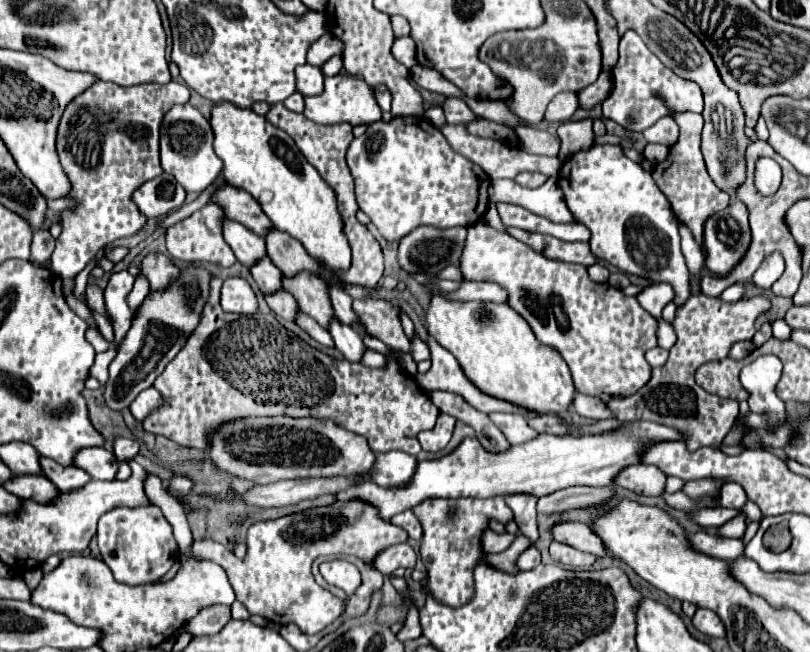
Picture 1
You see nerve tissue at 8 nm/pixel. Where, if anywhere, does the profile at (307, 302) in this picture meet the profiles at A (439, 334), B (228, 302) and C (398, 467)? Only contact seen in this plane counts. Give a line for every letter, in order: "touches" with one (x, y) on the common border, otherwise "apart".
A: apart
B: apart
C: apart

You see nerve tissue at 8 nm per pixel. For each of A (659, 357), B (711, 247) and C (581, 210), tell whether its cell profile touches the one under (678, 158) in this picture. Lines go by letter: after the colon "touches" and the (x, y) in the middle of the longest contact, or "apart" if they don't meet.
A: apart
B: touches (702, 229)
C: touches (665, 196)

